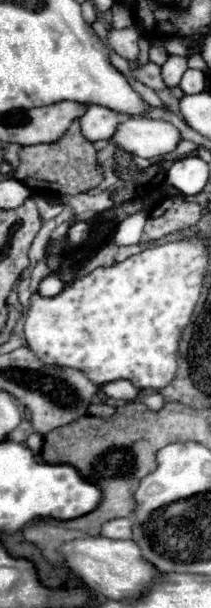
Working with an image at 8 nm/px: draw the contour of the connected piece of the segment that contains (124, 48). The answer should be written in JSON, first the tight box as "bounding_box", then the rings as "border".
{"bounding_box":[109,28,139,62],"border":[[[133,28],[125,30],[111,30],[109,32],[111,48],[129,62],[139,60],[139,34]]]}

